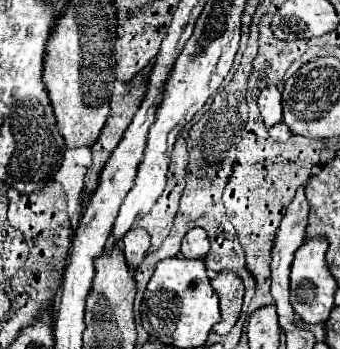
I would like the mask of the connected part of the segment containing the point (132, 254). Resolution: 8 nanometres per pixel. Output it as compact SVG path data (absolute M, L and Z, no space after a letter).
M132 227L124 237L124 255L130 269L136 269L150 247L150 235L142 227Z

